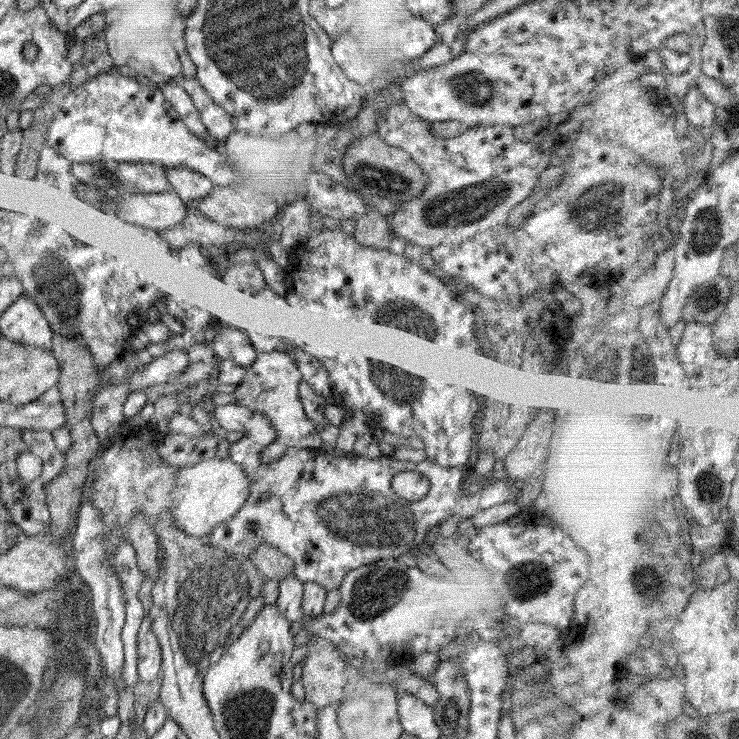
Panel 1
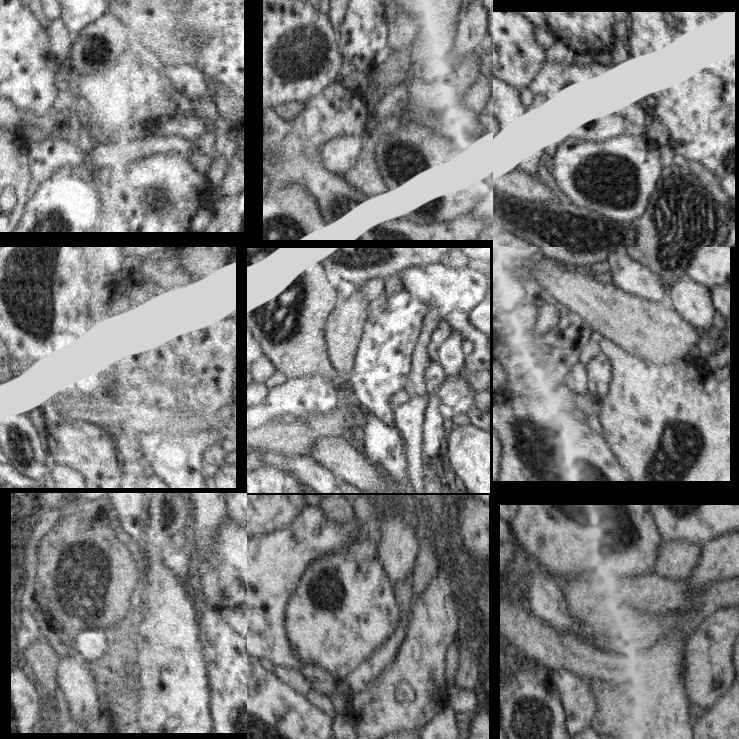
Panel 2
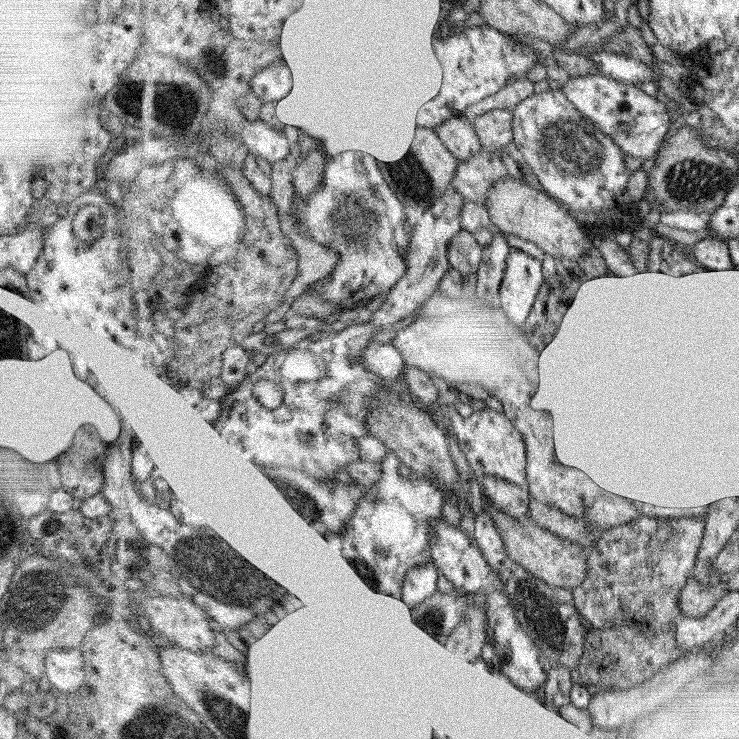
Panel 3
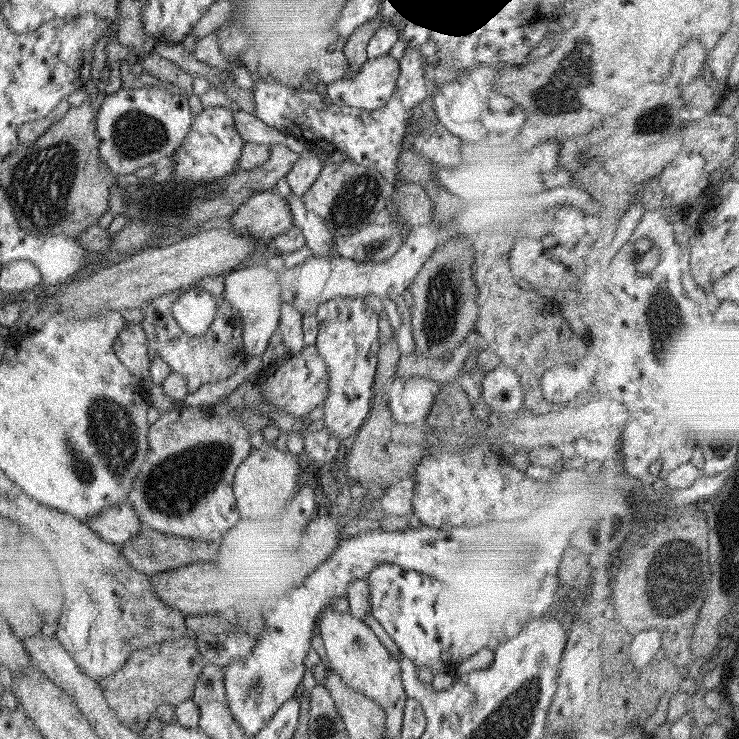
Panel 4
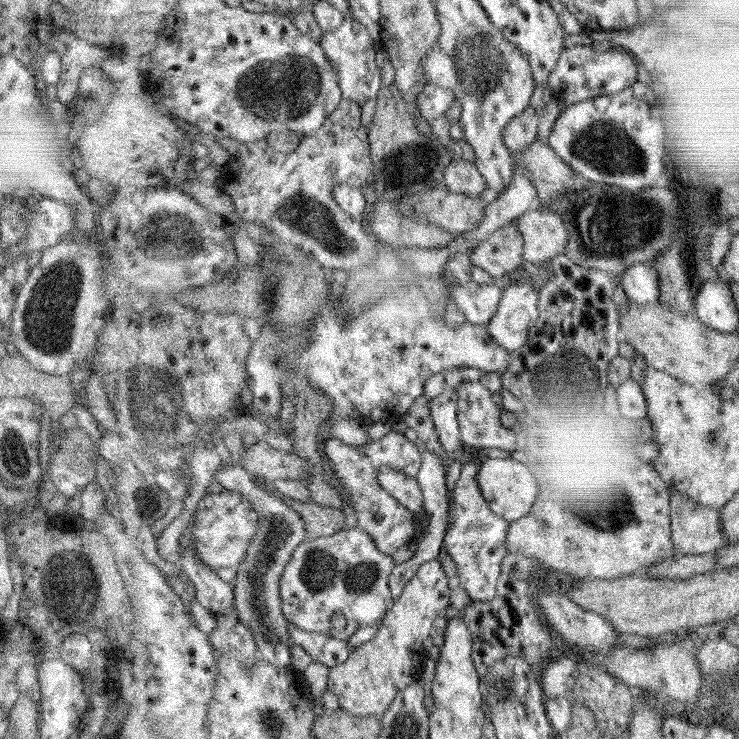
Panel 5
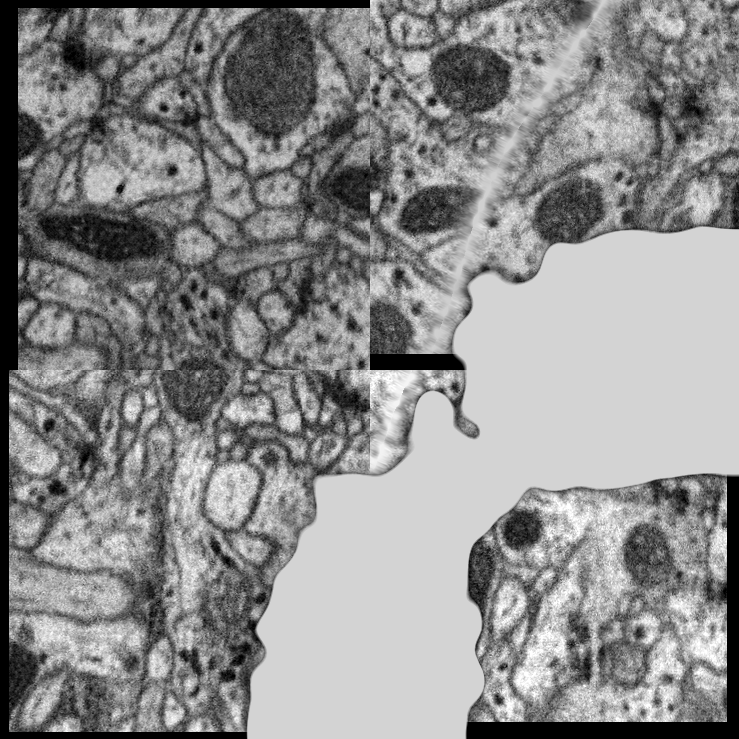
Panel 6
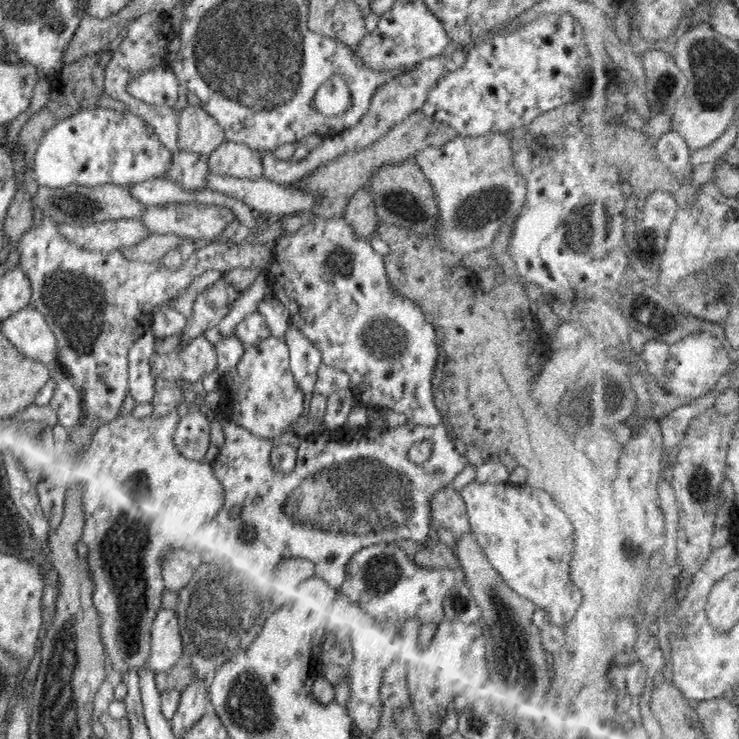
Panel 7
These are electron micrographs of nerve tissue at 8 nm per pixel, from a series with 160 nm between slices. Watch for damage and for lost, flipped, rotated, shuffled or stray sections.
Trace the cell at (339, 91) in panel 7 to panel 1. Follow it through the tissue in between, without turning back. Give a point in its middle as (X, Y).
(409, 37)

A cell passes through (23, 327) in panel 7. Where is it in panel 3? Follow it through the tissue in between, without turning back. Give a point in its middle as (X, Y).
(711, 253)

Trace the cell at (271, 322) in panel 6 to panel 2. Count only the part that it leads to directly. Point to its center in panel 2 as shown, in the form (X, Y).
(459, 289)

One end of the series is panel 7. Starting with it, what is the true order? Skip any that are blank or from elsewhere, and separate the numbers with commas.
7, 1, 6, 5, 2, 4, 3

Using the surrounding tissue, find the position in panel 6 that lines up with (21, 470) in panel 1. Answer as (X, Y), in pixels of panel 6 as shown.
(33, 459)

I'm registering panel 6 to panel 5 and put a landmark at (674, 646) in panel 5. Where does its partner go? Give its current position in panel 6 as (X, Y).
(62, 632)

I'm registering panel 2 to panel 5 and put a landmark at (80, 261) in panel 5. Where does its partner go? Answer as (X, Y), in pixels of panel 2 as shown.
(68, 219)

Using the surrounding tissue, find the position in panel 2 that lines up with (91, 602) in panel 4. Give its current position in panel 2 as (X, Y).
(671, 641)

